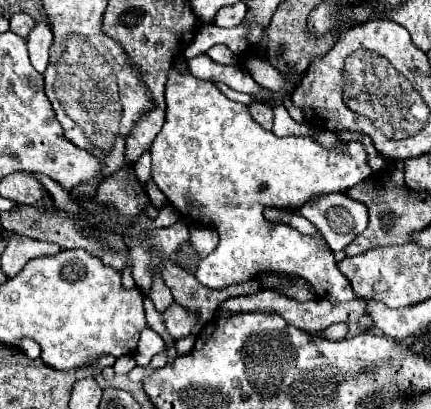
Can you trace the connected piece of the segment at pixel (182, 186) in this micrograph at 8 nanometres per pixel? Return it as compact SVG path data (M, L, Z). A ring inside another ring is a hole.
M176 65L170 69L168 73L168 83L166 83L166 119L164 119L164 125L160 129L160 133L156 135L154 143L152 143L152 179L154 183L158 185L158 189L166 195L166 199L170 201L170 205L180 213L182 219L190 219L192 223L204 223L204 225L210 225L218 231L220 235L220 243L216 247L216 251L212 251L206 259L200 261L198 269L196 269L196 279L210 287L210 289L224 289L228 285L236 285L236 283L242 283L242 281L248 281L252 279L254 275L258 275L260 271L272 271L272 273L294 273L306 281L312 283L316 295L321 297L319 299L328 299L332 303L347 302L352 299L358 299L352 291L352 287L348 285L348 279L338 273L336 269L336 261L334 261L334 253L330 249L326 249L326 245L322 243L322 239L314 239L314 237L306 237L302 233L298 233L296 229L288 227L288 225L274 225L270 223L268 219L264 219L262 211L264 207L282 207L282 209L300 209L300 205L304 205L304 201L312 199L312 197L318 197L318 195L328 195L328 193L344 193L346 189L350 189L352 185L364 181L366 177L372 175L372 169L368 165L368 153L364 149L364 145L360 141L350 141L350 143L344 143L340 149L326 149L322 147L320 143L316 143L312 137L276 137L272 131L264 131L248 113L248 107L242 105L242 103L236 103L236 101L230 101L226 95L222 95L210 81L202 81L198 77L194 77L192 73L178 73L176 71Z

